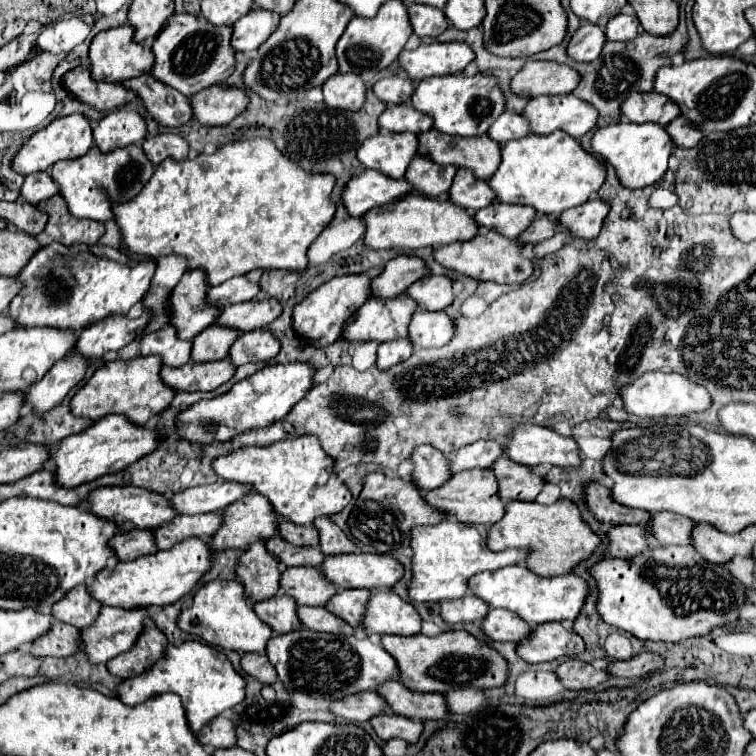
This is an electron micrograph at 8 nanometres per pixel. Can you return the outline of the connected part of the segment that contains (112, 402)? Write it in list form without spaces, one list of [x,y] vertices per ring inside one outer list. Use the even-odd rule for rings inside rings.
[[[139,356],[127,362],[125,360],[107,362],[71,398],[71,412],[79,418],[89,418],[91,422],[101,420],[107,414],[123,414],[135,426],[143,426],[151,416],[163,412],[171,404],[175,394],[175,390],[161,382],[159,370],[161,370],[159,356]]]

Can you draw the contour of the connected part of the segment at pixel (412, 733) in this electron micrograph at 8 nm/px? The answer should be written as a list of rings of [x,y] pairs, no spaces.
[[[379,714],[379,716],[371,718],[369,722],[371,722],[373,730],[377,732],[377,736],[381,740],[403,738],[403,740],[415,744],[421,738],[421,732],[423,732],[421,722],[415,722],[411,718],[397,716],[397,714]]]

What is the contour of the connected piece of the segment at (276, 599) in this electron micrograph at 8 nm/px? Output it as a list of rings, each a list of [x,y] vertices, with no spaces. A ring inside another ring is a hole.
[[[277,594],[265,602],[255,604],[255,612],[277,634],[287,634],[303,628],[301,620],[297,618],[297,602],[285,594]]]

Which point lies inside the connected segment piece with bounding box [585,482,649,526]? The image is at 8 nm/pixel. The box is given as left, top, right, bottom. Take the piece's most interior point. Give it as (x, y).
(610, 513)

